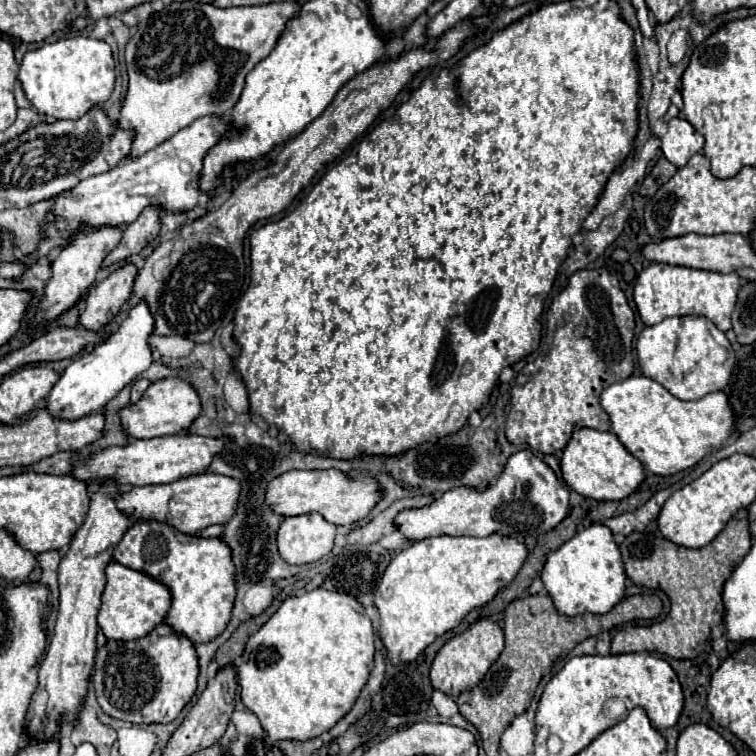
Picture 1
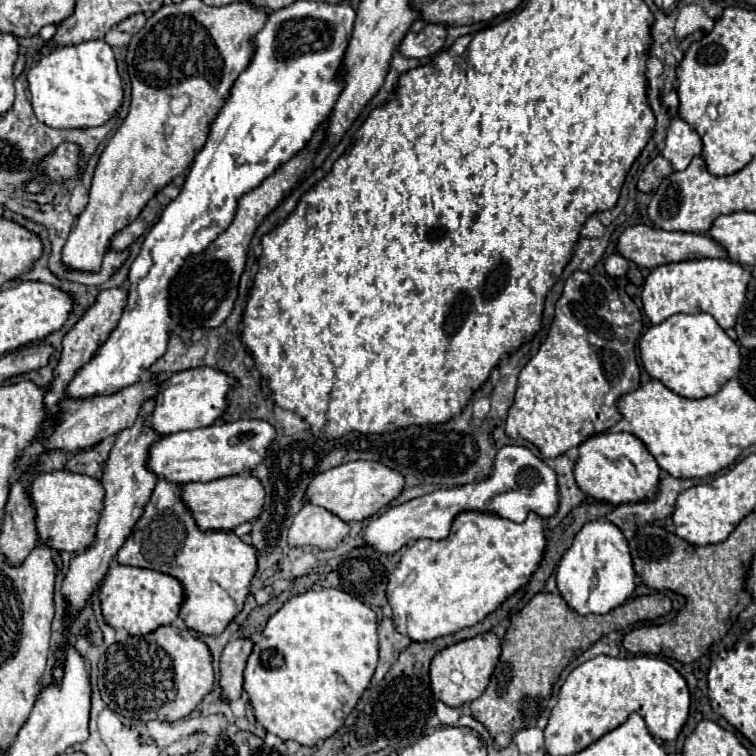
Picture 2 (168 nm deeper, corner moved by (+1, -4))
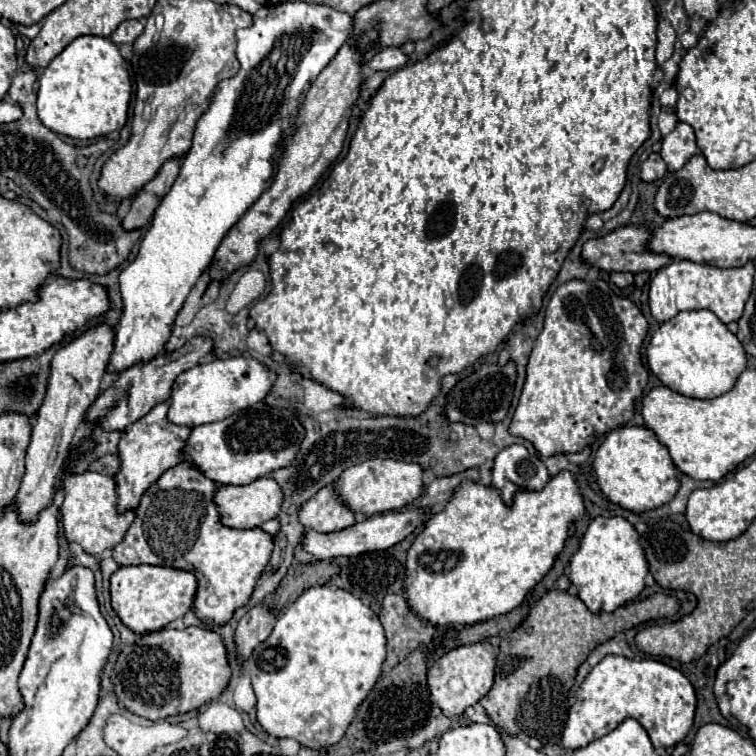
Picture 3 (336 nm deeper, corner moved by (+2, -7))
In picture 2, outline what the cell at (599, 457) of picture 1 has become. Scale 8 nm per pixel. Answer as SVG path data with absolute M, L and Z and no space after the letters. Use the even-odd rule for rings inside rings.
M604 432L596 434L580 444L580 456L576 460L576 482L582 492L596 500L610 504L626 502L650 502L658 496L660 486L660 466L656 458L648 452L646 444L630 432Z

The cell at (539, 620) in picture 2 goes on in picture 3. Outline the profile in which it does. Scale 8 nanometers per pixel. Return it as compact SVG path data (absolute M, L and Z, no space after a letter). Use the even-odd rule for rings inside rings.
M547 591L529 611L525 621L511 633L507 633L501 639L499 655L497 655L497 667L495 667L495 685L493 689L479 701L479 705L485 709L489 719L501 727L507 735L529 735L543 739L545 745L555 747L561 731L565 727L565 717L567 717L567 699L569 699L569 689L573 685L577 667L587 659L591 649L595 649L599 643L605 643L619 631L627 631L635 625L647 623L651 619L663 619L671 617L679 611L679 601L673 595L667 593L655 593L643 601L631 601L623 607L619 607L613 613L597 613L593 615L593 625L591 625L591 611L583 605L583 601L575 595L569 595L565 591Z

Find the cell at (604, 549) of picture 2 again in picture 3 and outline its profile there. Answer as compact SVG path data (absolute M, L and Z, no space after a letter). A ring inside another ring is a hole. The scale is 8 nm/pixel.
M597 517L587 527L579 549L569 559L569 581L579 589L577 597L591 613L615 611L627 601L633 601L645 587L643 579L649 573L639 535L623 517Z

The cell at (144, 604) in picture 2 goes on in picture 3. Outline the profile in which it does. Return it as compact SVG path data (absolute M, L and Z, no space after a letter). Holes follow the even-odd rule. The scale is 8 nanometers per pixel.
M137 565L137 567L119 567L111 575L111 607L123 621L127 629L133 633L151 633L167 627L175 619L185 617L185 613L193 605L195 597L195 577L181 569L169 567L153 567L153 565Z

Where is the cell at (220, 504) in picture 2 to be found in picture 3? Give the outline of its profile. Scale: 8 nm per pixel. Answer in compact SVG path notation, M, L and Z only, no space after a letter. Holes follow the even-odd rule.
M259 477L247 485L219 485L215 489L213 501L219 511L219 521L233 529L255 529L261 523L275 519L281 509L281 489L271 477Z

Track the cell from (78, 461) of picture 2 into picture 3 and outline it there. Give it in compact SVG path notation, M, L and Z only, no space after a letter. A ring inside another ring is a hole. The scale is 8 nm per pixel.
M103 455L103 457L99 457L97 461L93 461L93 463L89 465L89 469L91 469L91 471L97 471L97 473L101 473L101 475L113 477L113 475L117 473L117 469L119 469L119 455Z

